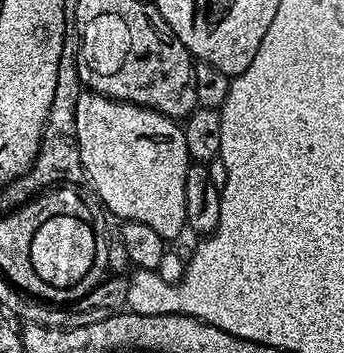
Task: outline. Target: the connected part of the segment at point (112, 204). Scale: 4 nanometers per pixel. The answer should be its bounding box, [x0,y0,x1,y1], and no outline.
[76,91,192,239]

